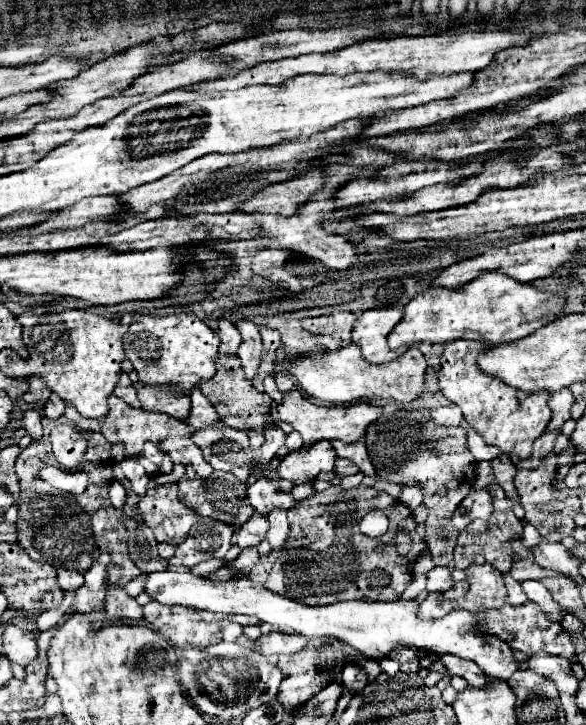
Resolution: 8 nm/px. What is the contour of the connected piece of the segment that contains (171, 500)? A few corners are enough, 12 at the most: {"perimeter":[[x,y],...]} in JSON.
{"perimeter":[[177,485],[149,487],[135,513],[157,541],[185,541],[195,513]]}

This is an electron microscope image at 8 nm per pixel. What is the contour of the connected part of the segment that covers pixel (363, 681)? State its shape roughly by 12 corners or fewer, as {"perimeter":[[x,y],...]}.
{"perimeter":[[357,663],[343,669],[343,687],[361,691],[367,675]]}

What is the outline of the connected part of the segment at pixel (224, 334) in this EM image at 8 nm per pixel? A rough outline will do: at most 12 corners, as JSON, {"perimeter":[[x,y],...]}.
{"perimeter":[[219,317],[219,353],[237,353],[241,343],[237,327]]}

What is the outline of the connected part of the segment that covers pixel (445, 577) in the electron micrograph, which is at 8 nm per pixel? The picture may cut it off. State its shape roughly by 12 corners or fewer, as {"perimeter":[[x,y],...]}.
{"perimeter":[[433,567],[427,573],[427,591],[453,587],[449,567]]}

